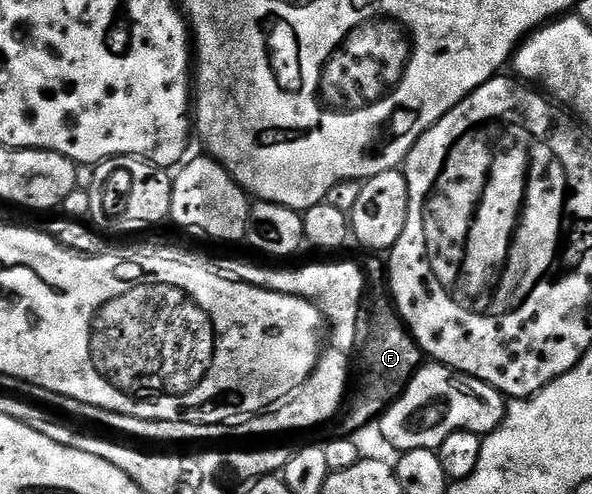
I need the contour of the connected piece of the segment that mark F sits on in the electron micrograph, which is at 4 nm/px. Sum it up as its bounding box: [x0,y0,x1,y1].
[337,256,424,436]

